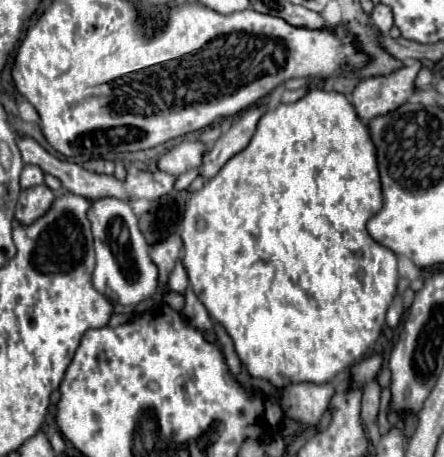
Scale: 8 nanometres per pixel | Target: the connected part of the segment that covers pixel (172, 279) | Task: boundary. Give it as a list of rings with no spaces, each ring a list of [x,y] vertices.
[[[179,260],[177,262],[177,266],[175,266],[175,270],[173,270],[173,274],[169,276],[169,292],[185,292],[185,288],[187,288],[187,272],[185,272],[185,268],[183,268],[183,262]]]

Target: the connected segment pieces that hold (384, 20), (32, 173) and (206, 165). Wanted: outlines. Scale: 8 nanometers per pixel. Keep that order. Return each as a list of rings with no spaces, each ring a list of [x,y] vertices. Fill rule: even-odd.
[[[377,4],[375,10],[371,12],[371,20],[381,30],[381,34],[389,34],[389,28],[393,26],[393,12],[385,4]]]
[[[25,164],[23,172],[21,172],[21,178],[19,178],[19,184],[21,188],[31,188],[31,186],[37,186],[37,184],[43,184],[43,170],[35,164]]]
[[[253,106],[233,120],[231,128],[203,154],[203,164],[201,164],[203,180],[213,178],[233,154],[241,152],[249,144],[263,112],[265,112],[263,106]]]

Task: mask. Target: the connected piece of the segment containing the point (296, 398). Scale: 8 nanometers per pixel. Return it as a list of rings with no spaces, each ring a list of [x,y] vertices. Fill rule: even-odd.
[[[299,382],[289,384],[281,396],[283,412],[307,426],[319,424],[323,412],[329,406],[329,400],[335,394],[333,384],[313,384],[313,382]]]

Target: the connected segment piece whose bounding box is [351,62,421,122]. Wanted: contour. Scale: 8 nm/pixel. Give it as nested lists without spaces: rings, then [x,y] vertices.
[[[421,62],[413,66],[403,66],[389,76],[367,78],[357,84],[351,94],[351,104],[355,106],[359,118],[369,122],[375,116],[397,110],[415,90],[415,76],[421,70]]]

